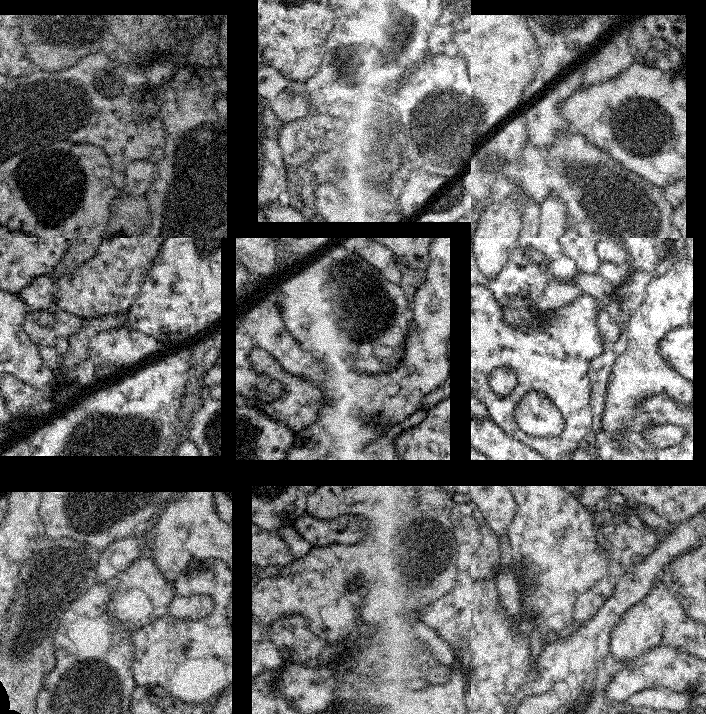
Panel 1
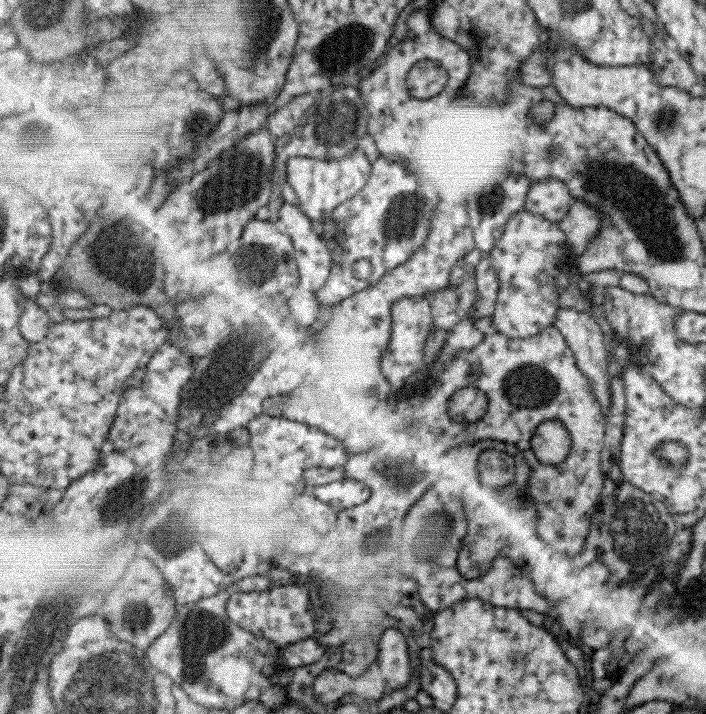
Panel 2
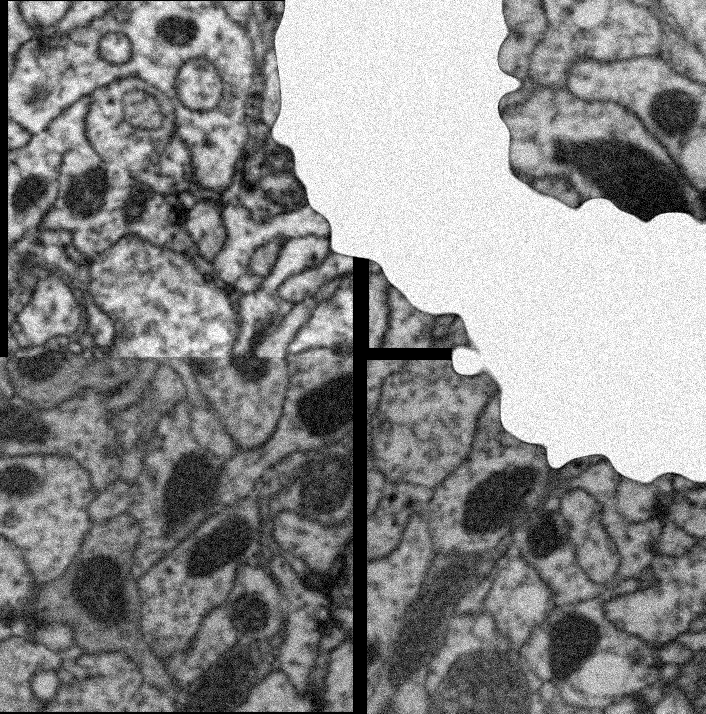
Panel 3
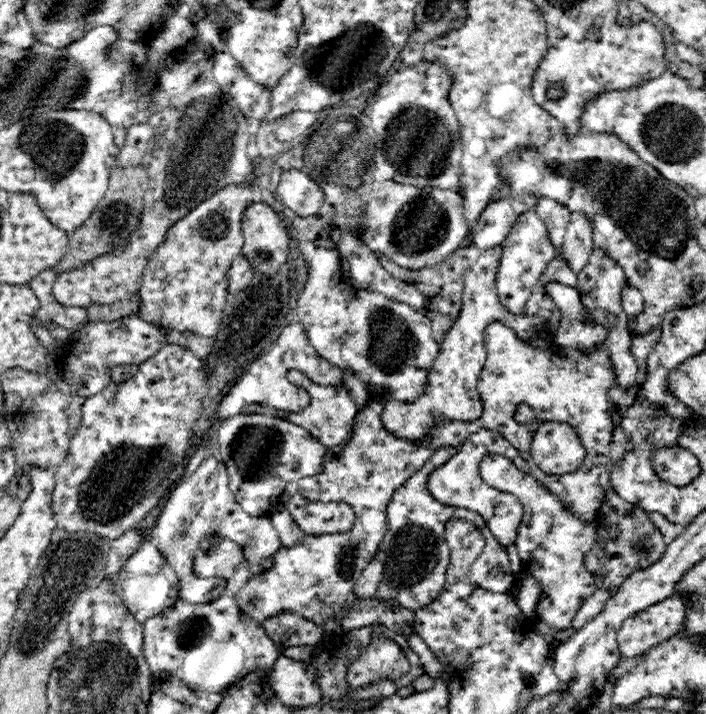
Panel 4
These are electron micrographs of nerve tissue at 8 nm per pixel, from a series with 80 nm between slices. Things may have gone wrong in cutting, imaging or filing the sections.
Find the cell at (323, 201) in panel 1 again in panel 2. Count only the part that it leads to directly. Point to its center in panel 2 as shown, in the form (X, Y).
(321, 185)

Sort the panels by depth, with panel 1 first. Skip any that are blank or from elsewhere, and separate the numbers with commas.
1, 4, 3, 2

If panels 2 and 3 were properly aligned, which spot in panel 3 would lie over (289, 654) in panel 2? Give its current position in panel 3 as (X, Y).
(662, 656)

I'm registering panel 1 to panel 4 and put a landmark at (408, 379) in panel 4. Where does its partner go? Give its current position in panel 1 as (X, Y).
(378, 342)

